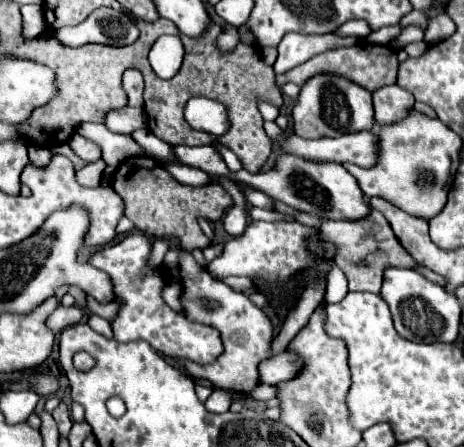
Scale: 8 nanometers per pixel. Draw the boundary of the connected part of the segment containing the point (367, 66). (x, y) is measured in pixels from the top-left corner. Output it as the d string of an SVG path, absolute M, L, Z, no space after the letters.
M358 43L354 47L346 47L346 49L336 49L336 51L326 51L320 53L316 57L312 57L310 61L290 69L284 75L276 75L276 84L281 87L288 81L296 83L296 85L304 85L304 81L312 79L314 75L322 75L322 73L332 73L332 75L340 75L356 85L362 85L368 91L376 91L382 89L386 85L392 85L396 81L396 71L398 71L398 59L396 59L396 51L392 47L386 45L372 45L372 43Z

